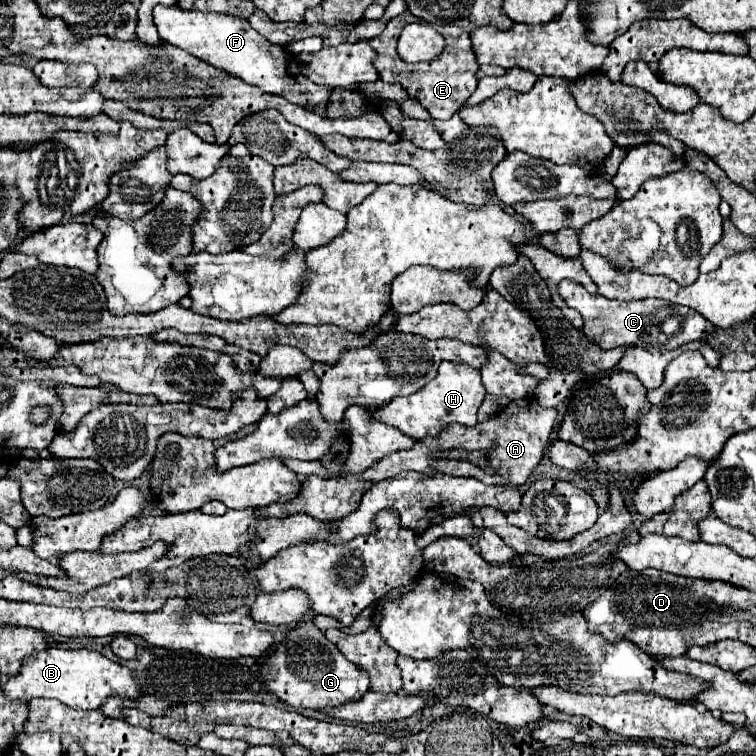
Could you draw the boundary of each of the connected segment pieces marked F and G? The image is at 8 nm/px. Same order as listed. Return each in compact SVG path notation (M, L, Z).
M155 6L153 20L161 40L167 40L177 48L187 50L195 58L205 60L215 68L223 68L223 72L231 72L231 76L239 76L247 84L259 86L261 90L271 94L285 96L293 104L299 104L311 110L323 108L331 100L333 88L319 86L307 80L303 74L299 74L297 64L291 60L291 56L287 56L287 52L283 52L283 46L267 42L267 38L259 36L259 32L255 32L251 24L243 18L213 14L213 12L181 10L177 6L169 6L169 8Z
M305 620L297 628L289 630L287 638L277 644L275 652L265 660L261 678L269 692L277 694L279 700L291 704L293 708L335 708L359 700L369 690L367 672L343 658L335 644L331 644L325 634L311 624L311 620Z

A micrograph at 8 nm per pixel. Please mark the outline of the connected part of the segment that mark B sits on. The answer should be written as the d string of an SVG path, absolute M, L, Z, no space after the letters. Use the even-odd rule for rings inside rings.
M47 648L35 652L33 656L23 660L23 668L19 676L11 678L7 684L7 698L19 698L29 702L31 698L55 698L77 710L93 710L99 708L109 696L123 698L139 698L141 686L137 678L127 666L121 666L115 660L109 660L105 654L97 650L63 650L63 648Z

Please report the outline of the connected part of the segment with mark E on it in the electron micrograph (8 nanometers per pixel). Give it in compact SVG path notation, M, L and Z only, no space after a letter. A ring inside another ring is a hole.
M399 18L389 20L387 28L379 36L369 40L373 50L379 54L377 60L375 60L375 68L377 68L377 72L379 72L383 82L401 84L409 92L411 98L419 100L421 106L429 110L429 114L433 118L447 120L447 118L451 118L463 106L463 102L477 88L479 64L475 60L475 52L472 49L469 33L453 24L436 24L434 25L435 30L445 38L446 42L445 50L443 50L441 56L437 60L433 60L433 62L407 64L397 54L397 38L399 38L404 24L405 22Z

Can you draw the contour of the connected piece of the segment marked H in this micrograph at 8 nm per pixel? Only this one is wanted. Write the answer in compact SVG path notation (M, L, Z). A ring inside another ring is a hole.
M441 362L439 372L435 380L431 380L427 386L423 386L419 392L403 398L391 400L387 406L373 412L373 418L399 428L407 436L421 440L427 436L437 436L443 426L451 422L459 422L463 426L475 426L477 424L477 408L481 406L485 398L485 388L481 384L481 374L477 368L471 368L467 364L455 364L455 362Z

